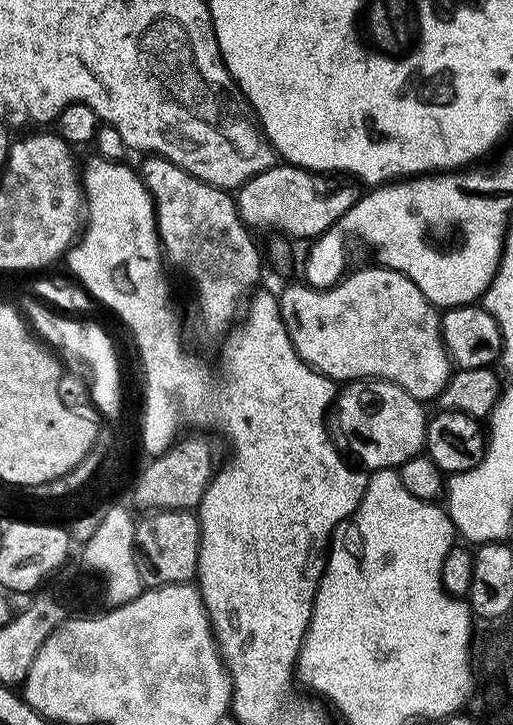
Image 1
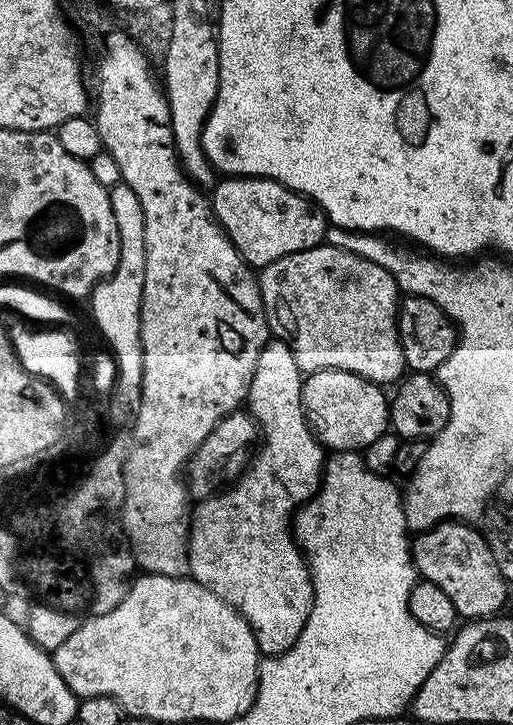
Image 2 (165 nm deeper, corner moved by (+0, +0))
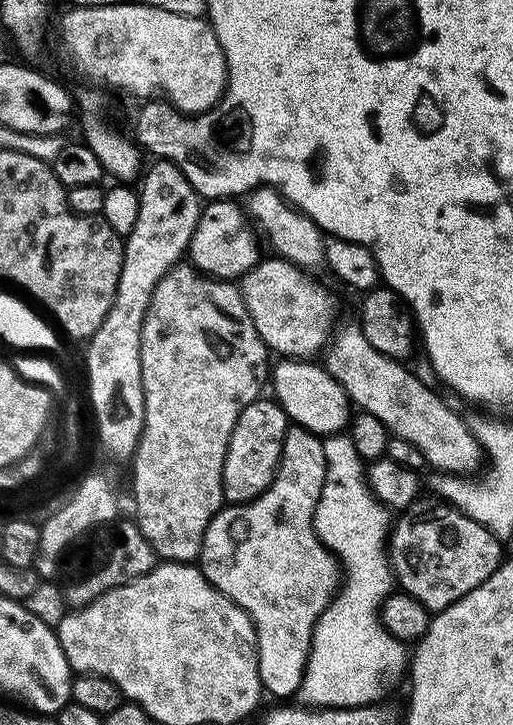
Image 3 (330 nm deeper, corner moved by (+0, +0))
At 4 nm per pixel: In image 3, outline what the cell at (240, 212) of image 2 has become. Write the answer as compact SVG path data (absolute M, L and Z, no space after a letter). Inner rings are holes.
M232 198L207 201L201 207L198 226L194 226L194 234L188 243L186 256L192 267L213 279L238 280L262 259L261 237L247 211L234 201Z

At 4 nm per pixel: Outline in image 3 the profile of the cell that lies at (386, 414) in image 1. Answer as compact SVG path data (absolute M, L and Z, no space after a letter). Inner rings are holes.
M308 358L277 359L270 368L270 388L271 384L271 395L295 427L304 428L321 438L343 433L349 427L354 415L353 405L346 390L342 390L342 386L326 371L323 363Z

